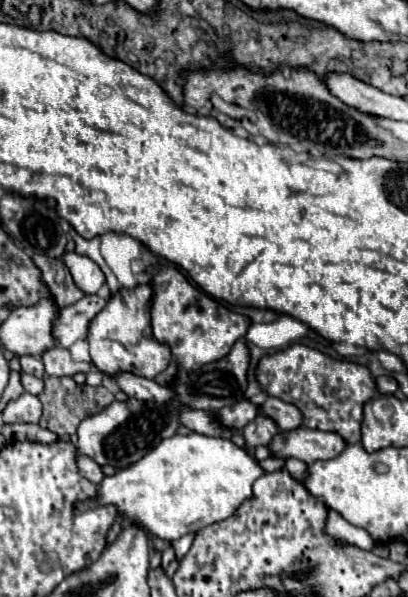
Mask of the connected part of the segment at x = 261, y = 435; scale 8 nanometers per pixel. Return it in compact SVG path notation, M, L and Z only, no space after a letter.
M257 415L251 423L247 423L247 427L243 427L243 437L245 437L245 449L251 451L259 447L259 445L267 445L271 441L271 437L277 433L279 429L275 427L275 423L271 419L267 419L265 415Z

